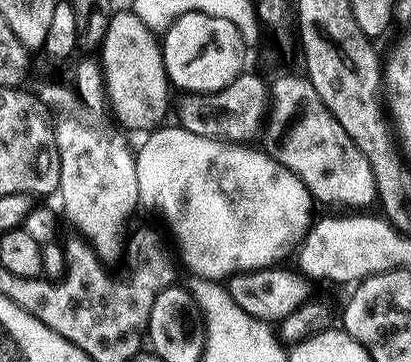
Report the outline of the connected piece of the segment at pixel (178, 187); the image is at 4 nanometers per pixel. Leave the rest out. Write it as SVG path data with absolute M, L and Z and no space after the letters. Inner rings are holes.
M166 124L161 128L149 131L145 135L142 147L136 150L134 167L136 168L136 180L138 181L138 196L143 203L150 206L158 206L160 213L166 217L166 222L170 225L170 230L174 233L174 238L178 241L178 250L182 253L182 262L191 271L191 275L211 280L226 280L235 274L245 274L252 270L265 270L273 267L286 253L290 246L297 247L305 239L311 225L310 189L300 181L290 169L281 162L278 162L269 153L265 154L262 150L253 150L253 145L239 144L236 142L222 142L219 138L205 138L196 136L192 132L182 129L177 124Z

